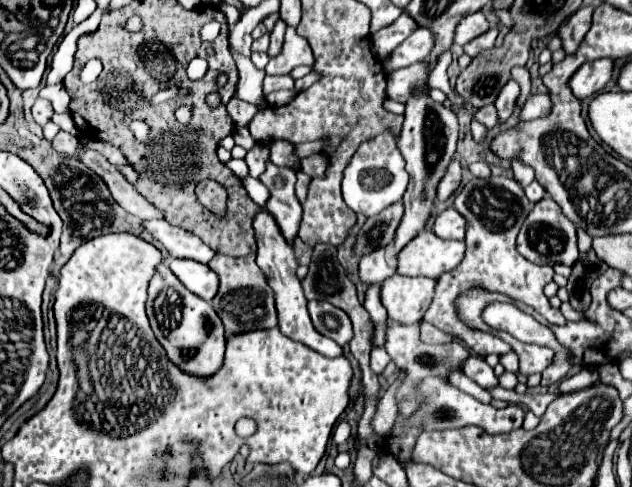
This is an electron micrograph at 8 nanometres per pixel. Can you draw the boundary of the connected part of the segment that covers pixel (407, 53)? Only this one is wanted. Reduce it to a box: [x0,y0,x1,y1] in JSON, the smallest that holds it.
[384,27,436,73]

